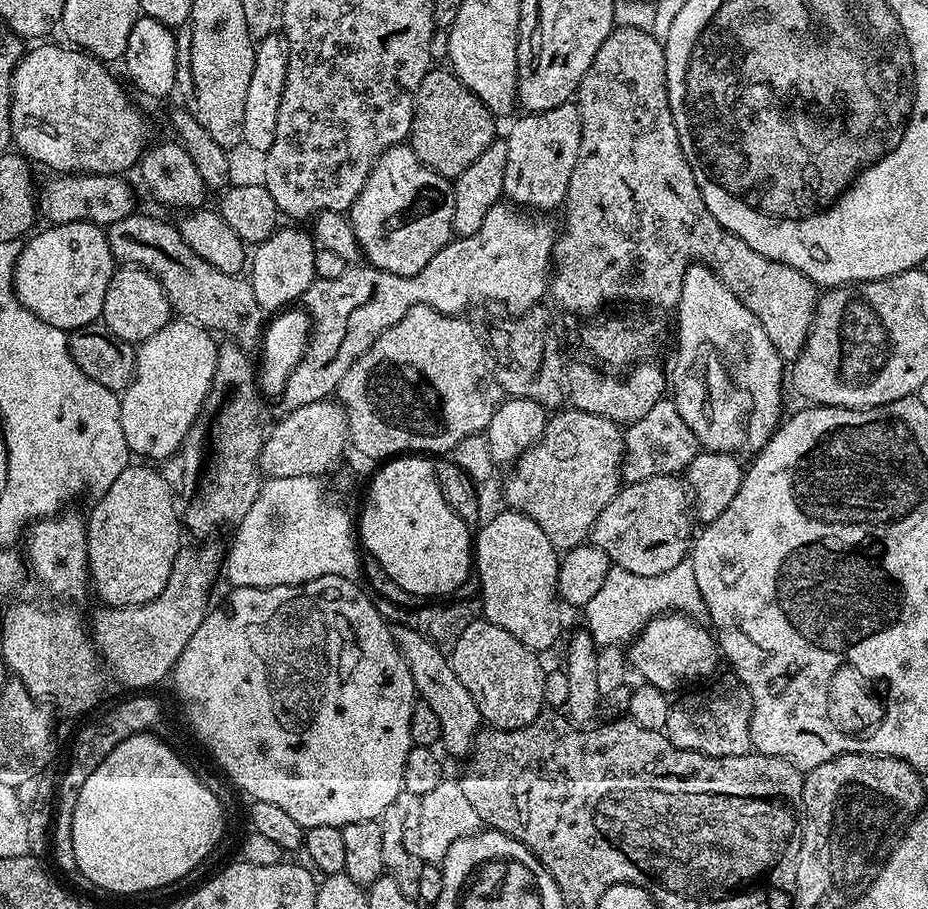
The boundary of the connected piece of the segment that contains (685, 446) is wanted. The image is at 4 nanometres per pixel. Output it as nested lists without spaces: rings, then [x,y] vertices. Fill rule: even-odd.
[[[675,399],[659,400],[650,414],[638,418],[623,429],[624,457],[620,463],[620,478],[624,484],[646,482],[646,478],[680,474],[696,457],[698,445],[690,426],[682,420]]]

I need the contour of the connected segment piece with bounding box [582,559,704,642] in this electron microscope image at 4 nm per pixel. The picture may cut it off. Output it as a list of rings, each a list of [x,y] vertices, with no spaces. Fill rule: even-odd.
[[[691,559],[682,561],[674,570],[666,570],[666,574],[643,576],[630,574],[630,570],[622,570],[613,566],[606,574],[606,582],[602,582],[598,594],[583,605],[582,612],[592,616],[586,624],[593,640],[597,642],[620,642],[623,636],[631,637],[641,632],[653,616],[661,615],[669,610],[685,614],[696,614],[704,608],[704,600],[700,597],[698,586],[694,582],[694,566]],[[604,616],[604,620],[602,617]],[[629,616],[632,621],[624,620]]]

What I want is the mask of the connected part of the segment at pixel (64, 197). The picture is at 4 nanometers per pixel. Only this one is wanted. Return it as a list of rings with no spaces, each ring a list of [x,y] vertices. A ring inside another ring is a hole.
[[[90,172],[87,174],[52,174],[49,180],[39,185],[38,212],[49,225],[69,224],[86,220],[93,224],[110,225],[133,215],[137,211],[136,196],[120,174]]]

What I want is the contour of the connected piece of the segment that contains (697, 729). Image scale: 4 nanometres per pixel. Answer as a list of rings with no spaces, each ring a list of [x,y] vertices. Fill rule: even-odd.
[[[735,674],[727,675],[721,680],[713,679],[708,682],[713,684],[708,684],[697,692],[685,691],[685,696],[669,707],[666,735],[670,742],[674,742],[674,746],[707,756],[745,756],[747,752],[753,751],[750,738],[750,690]]]

